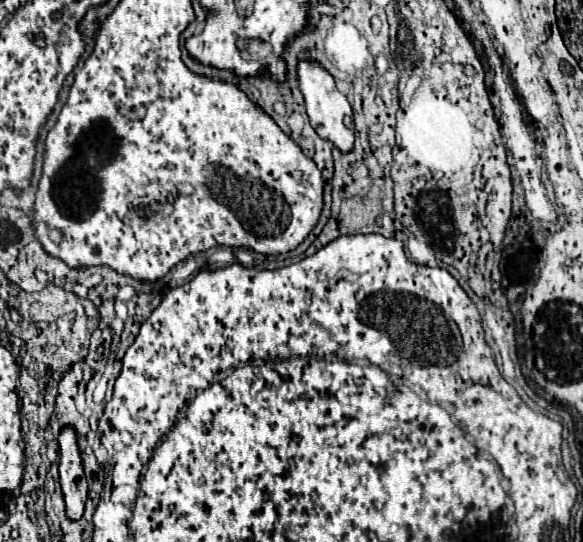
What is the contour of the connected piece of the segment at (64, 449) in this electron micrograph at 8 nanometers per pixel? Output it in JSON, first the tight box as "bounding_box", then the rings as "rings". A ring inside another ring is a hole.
{"bounding_box":[58,427,88,519],"rings":[[[62,427],[58,435],[58,463],[60,463],[60,485],[66,499],[66,513],[70,519],[80,519],[84,503],[88,499],[88,485],[82,469],[80,449],[74,427]]]}

